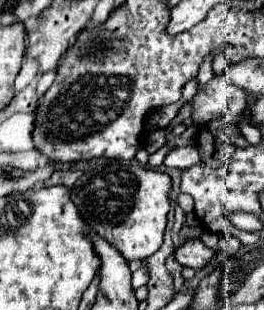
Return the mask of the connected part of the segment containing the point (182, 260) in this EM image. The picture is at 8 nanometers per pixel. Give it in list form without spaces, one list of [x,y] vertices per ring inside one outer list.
[[[187,238],[183,246],[179,246],[175,250],[175,258],[181,266],[189,266],[189,268],[203,268],[211,258],[213,258],[213,250],[207,248],[201,238]]]

